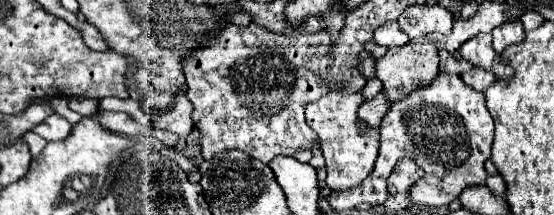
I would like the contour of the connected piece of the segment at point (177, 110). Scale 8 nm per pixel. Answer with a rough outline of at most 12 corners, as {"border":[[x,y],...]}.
{"border":[[185,94],[169,112],[149,112],[153,126],[179,138],[193,132],[191,110]]}

